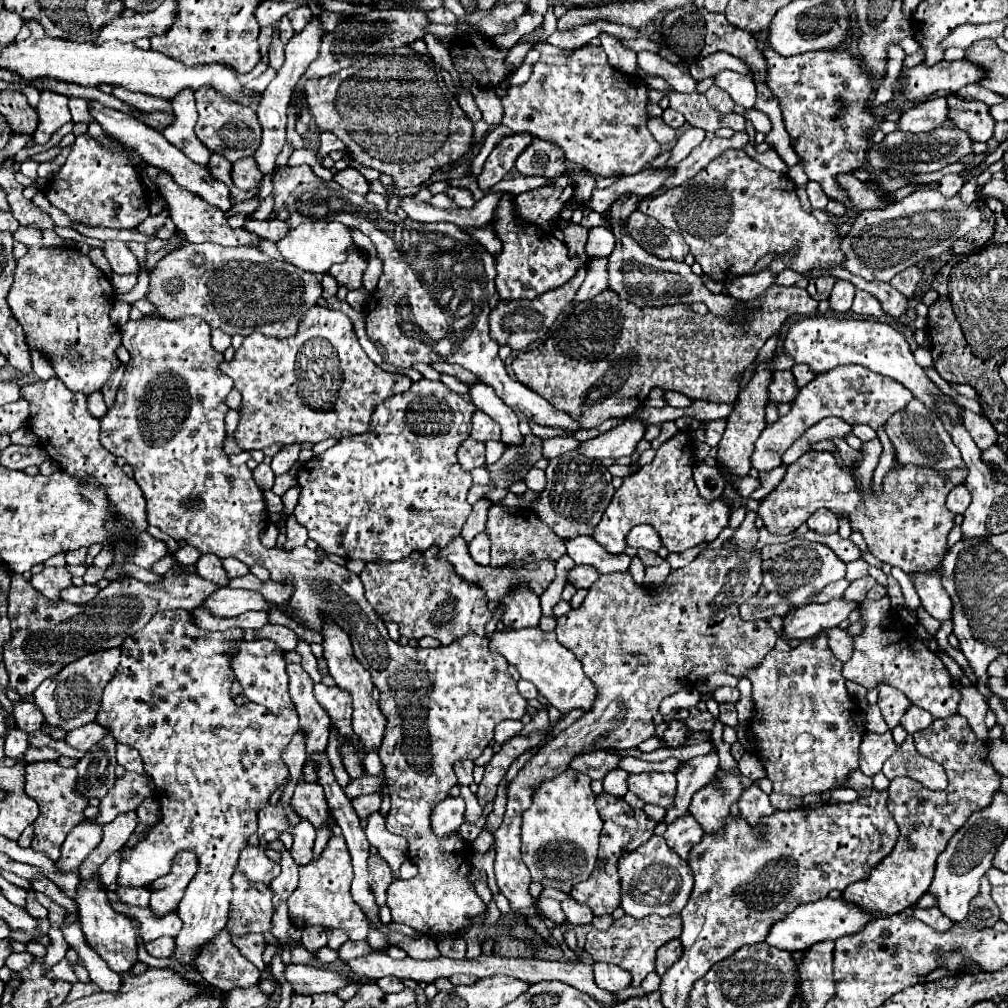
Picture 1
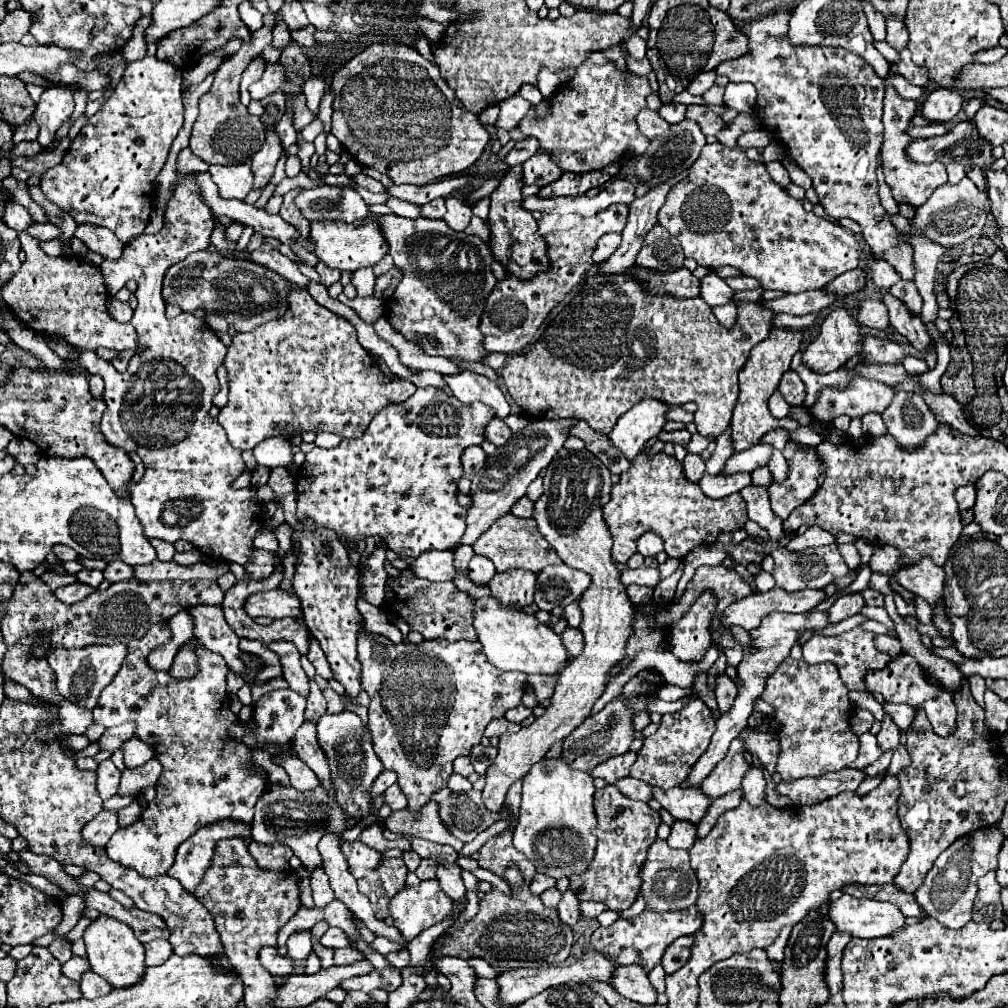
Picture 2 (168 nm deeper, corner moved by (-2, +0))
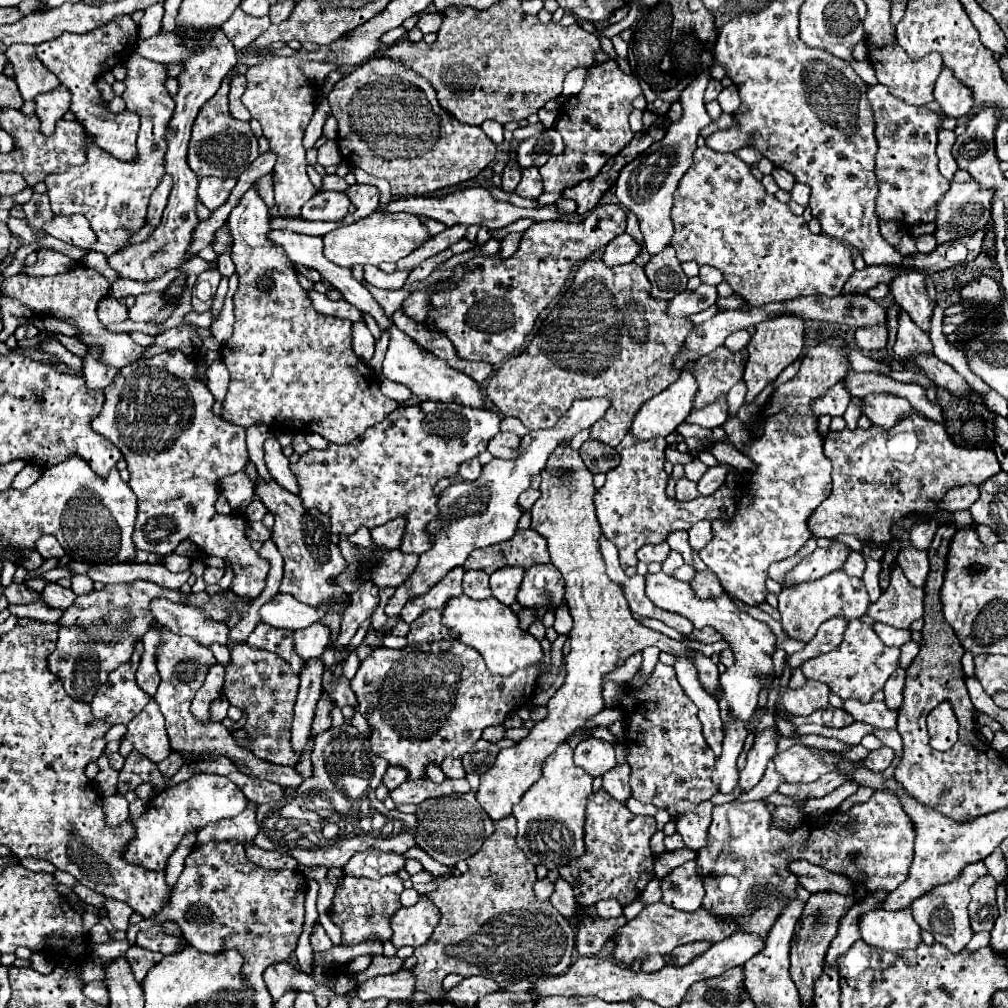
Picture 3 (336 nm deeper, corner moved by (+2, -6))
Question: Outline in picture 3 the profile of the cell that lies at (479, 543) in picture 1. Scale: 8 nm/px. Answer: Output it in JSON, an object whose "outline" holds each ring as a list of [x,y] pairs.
{"outline":[[[467,571],[463,575],[463,593],[469,595],[471,599],[489,599],[491,597],[489,575],[481,571]]]}

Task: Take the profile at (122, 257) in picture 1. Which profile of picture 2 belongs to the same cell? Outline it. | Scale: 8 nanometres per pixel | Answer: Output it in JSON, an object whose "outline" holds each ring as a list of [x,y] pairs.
{"outline":[[[89,223],[79,225],[75,231],[75,237],[79,237],[91,251],[99,253],[103,259],[109,259],[109,261],[121,259],[125,249],[125,245],[113,235],[113,231],[105,227],[89,225]]]}

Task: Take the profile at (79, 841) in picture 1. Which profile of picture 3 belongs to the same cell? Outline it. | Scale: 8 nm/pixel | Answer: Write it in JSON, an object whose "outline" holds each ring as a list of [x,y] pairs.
{"outline":[[[115,793],[103,799],[103,811],[109,825],[119,825],[129,819],[129,801],[121,793]]]}

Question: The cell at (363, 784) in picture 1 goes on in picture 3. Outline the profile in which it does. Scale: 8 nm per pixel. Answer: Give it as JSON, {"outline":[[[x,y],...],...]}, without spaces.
{"outline":[[[389,767],[387,769],[387,773],[385,773],[385,777],[383,777],[383,781],[385,781],[385,785],[387,785],[387,789],[389,791],[393,791],[395,787],[399,787],[403,781],[407,781],[407,777],[409,777],[409,773],[407,773],[407,769],[405,767]]]}

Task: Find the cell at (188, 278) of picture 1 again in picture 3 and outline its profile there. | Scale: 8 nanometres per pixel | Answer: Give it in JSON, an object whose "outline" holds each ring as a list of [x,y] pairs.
{"outline":[[[147,293],[147,295],[137,295],[135,305],[127,309],[131,321],[149,321],[153,319],[159,309],[165,305],[163,293]]]}

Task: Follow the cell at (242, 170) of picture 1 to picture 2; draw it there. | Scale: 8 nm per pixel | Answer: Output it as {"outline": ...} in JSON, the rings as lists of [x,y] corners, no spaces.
{"outline":[[[211,165],[209,173],[219,187],[219,195],[225,199],[245,199],[253,189],[253,171],[249,165]]]}

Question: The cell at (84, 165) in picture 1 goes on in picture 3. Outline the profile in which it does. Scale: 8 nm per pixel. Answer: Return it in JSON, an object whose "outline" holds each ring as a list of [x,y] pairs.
{"outline":[[[137,53],[127,59],[127,79],[123,99],[127,109],[137,113],[141,119],[137,135],[139,157],[133,163],[117,161],[113,155],[101,151],[93,145],[93,139],[87,137],[87,161],[81,167],[69,167],[65,173],[53,173],[45,179],[47,195],[51,199],[51,211],[55,215],[75,215],[81,213],[87,217],[89,225],[97,233],[99,243],[125,245],[131,235],[135,235],[145,225],[145,213],[149,197],[165,175],[163,157],[165,157],[165,129],[173,115],[175,103],[165,89],[165,67],[149,61]]]}

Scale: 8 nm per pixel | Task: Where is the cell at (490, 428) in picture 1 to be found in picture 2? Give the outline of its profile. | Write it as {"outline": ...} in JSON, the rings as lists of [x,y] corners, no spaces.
{"outline":[[[491,419],[489,425],[485,427],[485,439],[497,447],[501,447],[509,437],[511,437],[511,431],[501,419]]]}

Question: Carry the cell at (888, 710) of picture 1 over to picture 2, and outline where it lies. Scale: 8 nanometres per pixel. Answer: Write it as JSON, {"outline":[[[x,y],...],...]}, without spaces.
{"outline":[[[885,715],[883,721],[881,721],[881,731],[877,733],[879,747],[881,747],[883,751],[897,749],[897,745],[899,745],[899,737],[901,737],[899,727],[893,723],[893,719],[889,719],[889,715]]]}

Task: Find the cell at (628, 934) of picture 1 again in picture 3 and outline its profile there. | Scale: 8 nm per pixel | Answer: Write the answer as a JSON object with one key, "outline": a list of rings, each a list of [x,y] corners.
{"outline":[[[659,901],[659,903],[647,905],[633,921],[629,921],[621,929],[617,929],[617,939],[615,939],[617,945],[615,945],[613,955],[621,963],[631,965],[633,959],[645,959],[655,953],[667,955],[675,947],[691,943],[691,941],[717,943],[717,941],[723,941],[725,937],[733,935],[735,931],[737,931],[737,925],[733,925],[733,921],[717,921],[717,917],[713,917],[713,913],[705,913],[703,907],[693,913],[685,913],[685,911],[673,909],[673,907],[665,905],[663,901]]]}

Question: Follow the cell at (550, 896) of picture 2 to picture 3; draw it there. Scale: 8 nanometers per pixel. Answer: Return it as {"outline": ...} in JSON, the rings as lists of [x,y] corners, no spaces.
{"outline":[[[545,877],[545,879],[539,879],[535,881],[535,895],[543,901],[543,899],[549,899],[553,893],[553,883]]]}

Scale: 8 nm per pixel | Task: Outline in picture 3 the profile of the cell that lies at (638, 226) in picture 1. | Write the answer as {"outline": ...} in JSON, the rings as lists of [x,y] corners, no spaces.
{"outline":[[[671,247],[651,257],[651,261],[645,265],[645,273],[653,285],[651,295],[655,299],[671,301],[677,293],[687,289],[687,275],[683,273],[681,263],[677,261]]]}

